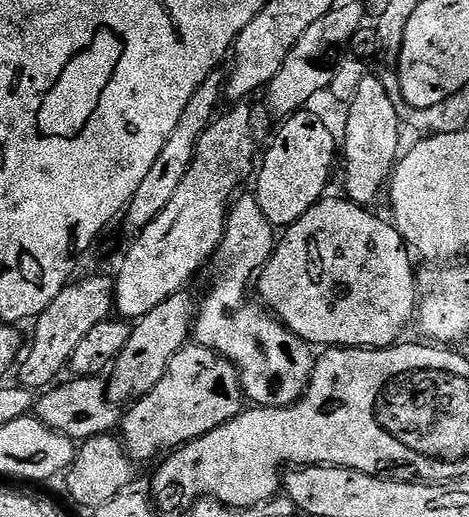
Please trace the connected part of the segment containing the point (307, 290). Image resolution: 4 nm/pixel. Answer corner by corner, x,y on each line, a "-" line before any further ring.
325,196
320,201
314,203
310,212
302,216
293,226
287,227
279,235
276,249
272,251
272,259
265,264
263,270
259,271
258,282
260,278
260,294
263,305
275,317
279,318
289,330
297,334
304,342
311,344
316,348
383,348
385,346
397,345
405,337
404,329
408,326
408,321
413,321
414,315
418,310
418,274
412,271
412,258
409,247
404,238
396,231
396,227
391,221
379,218
376,214
371,214
371,209
358,206
354,202
348,201
347,197
331,198

